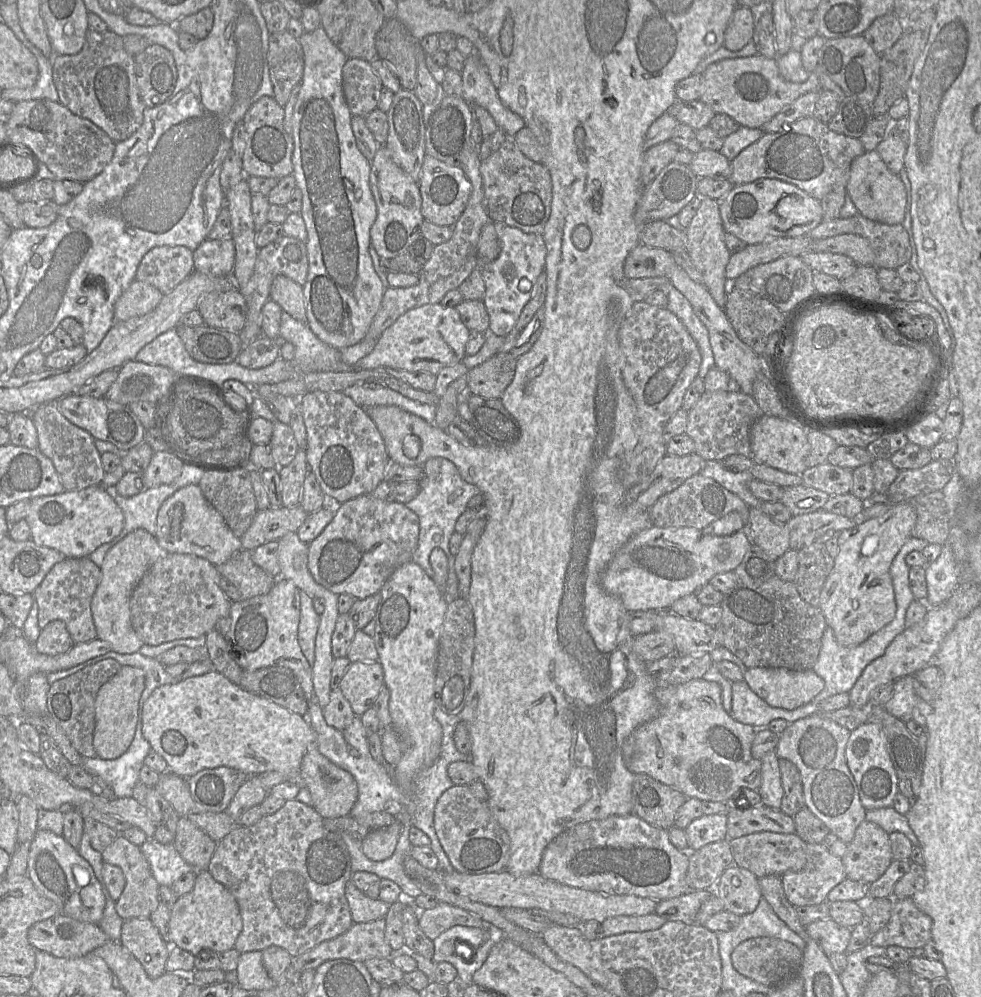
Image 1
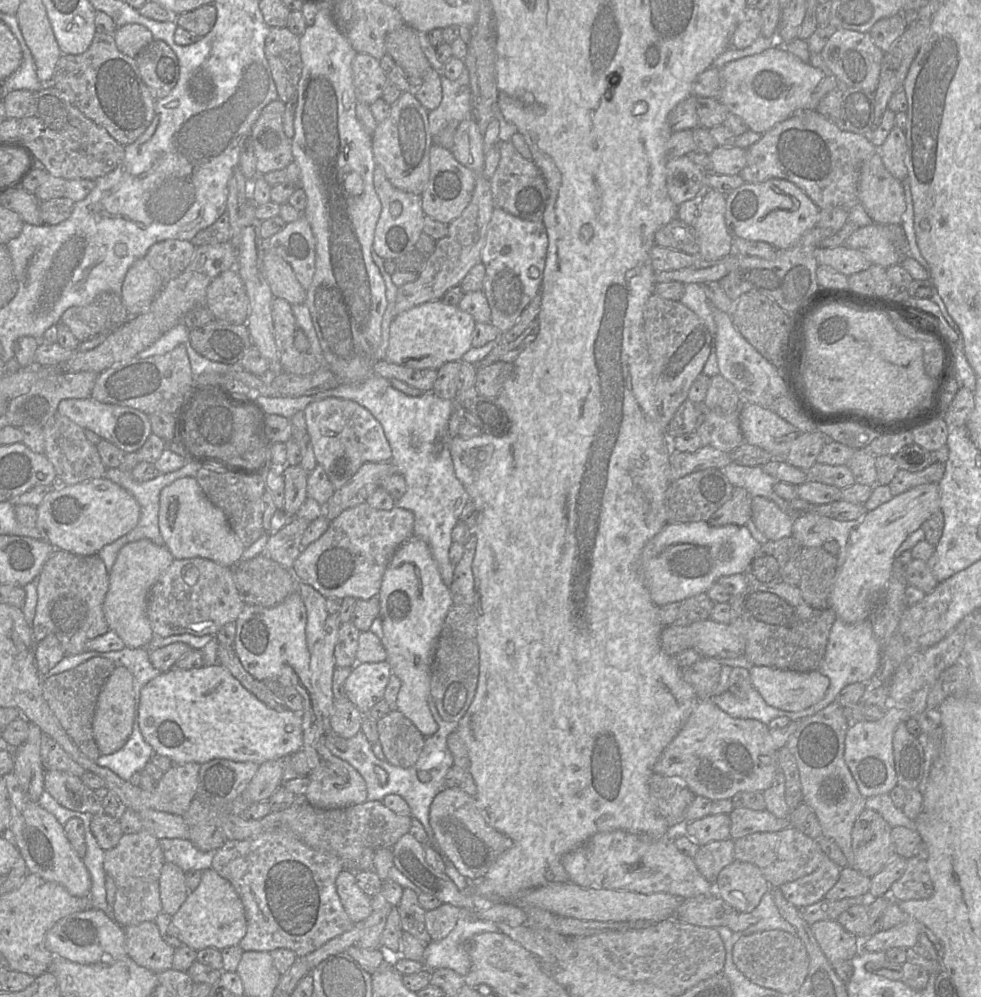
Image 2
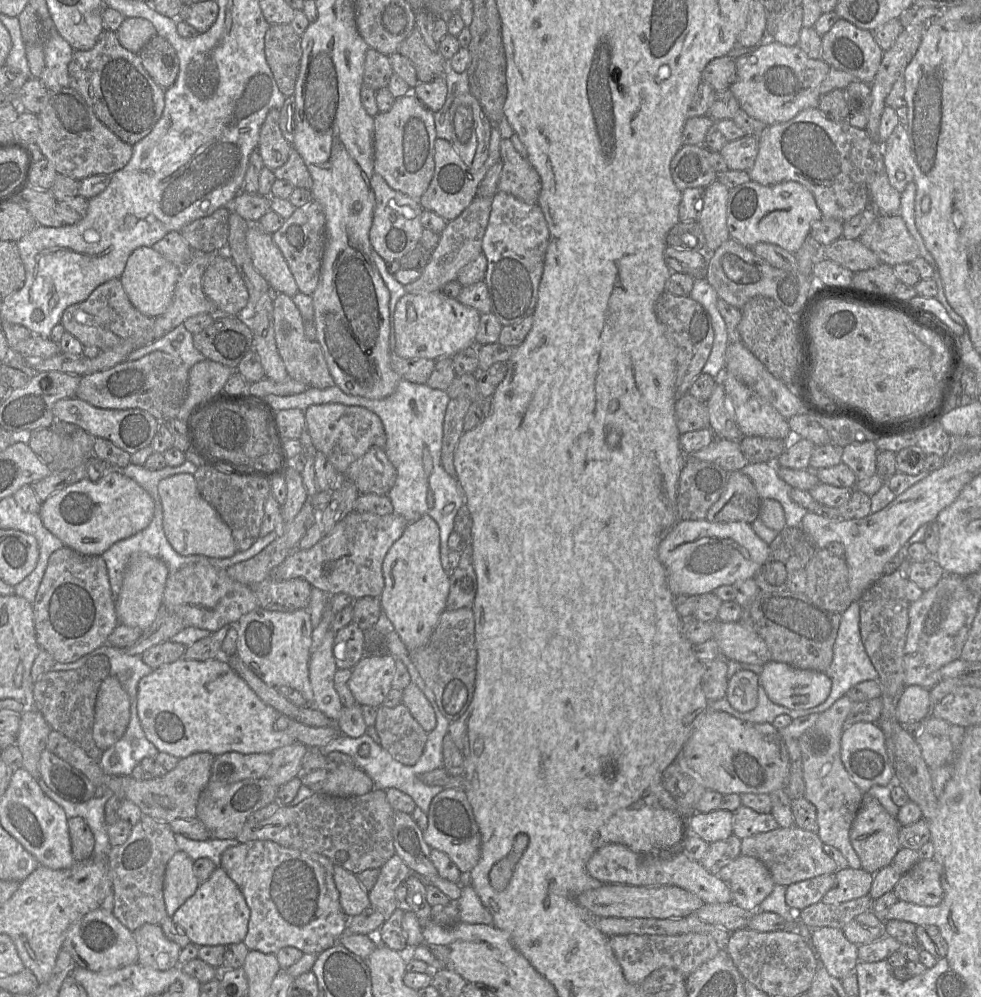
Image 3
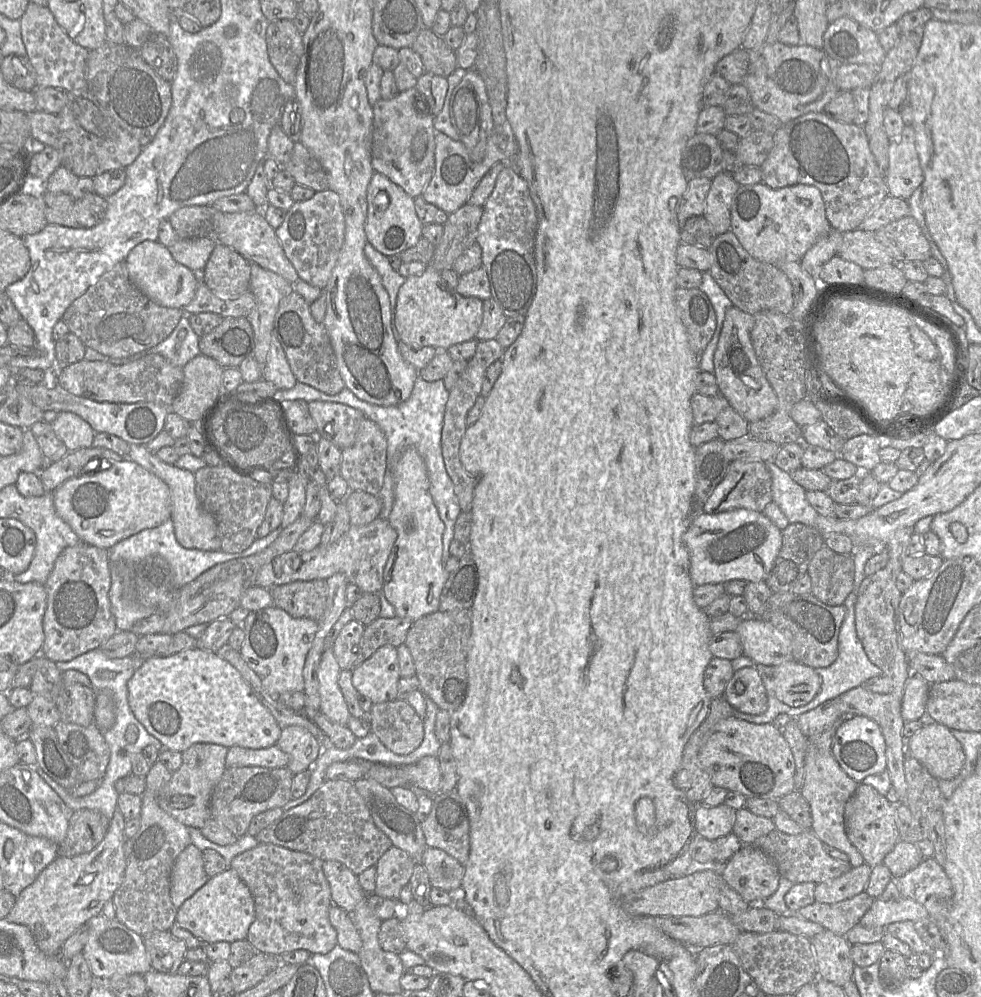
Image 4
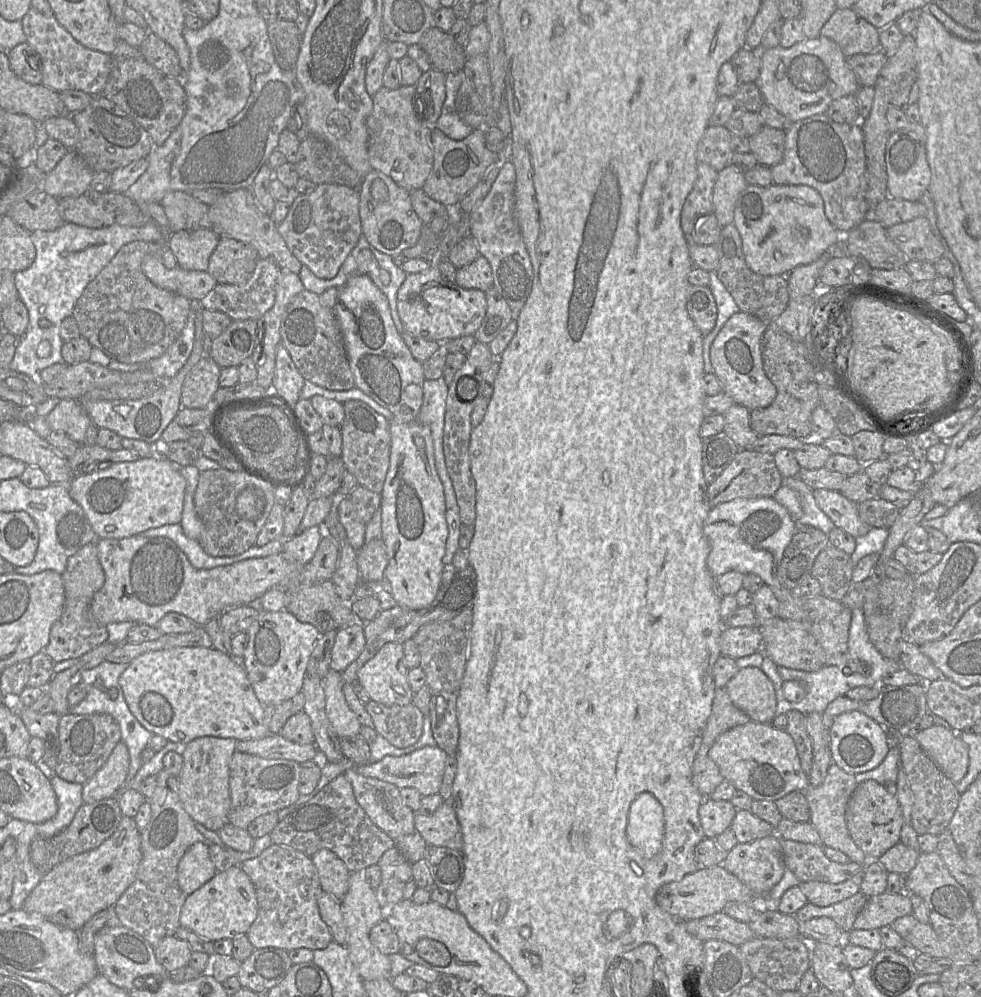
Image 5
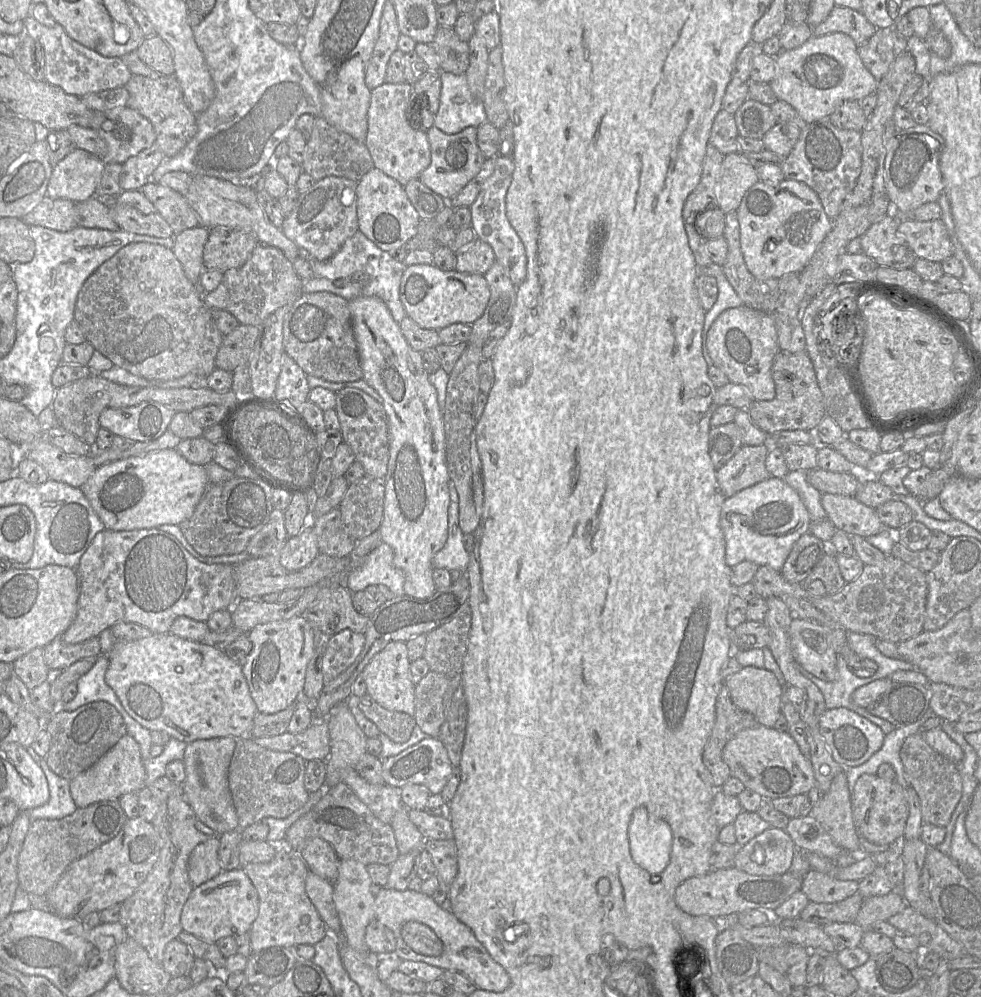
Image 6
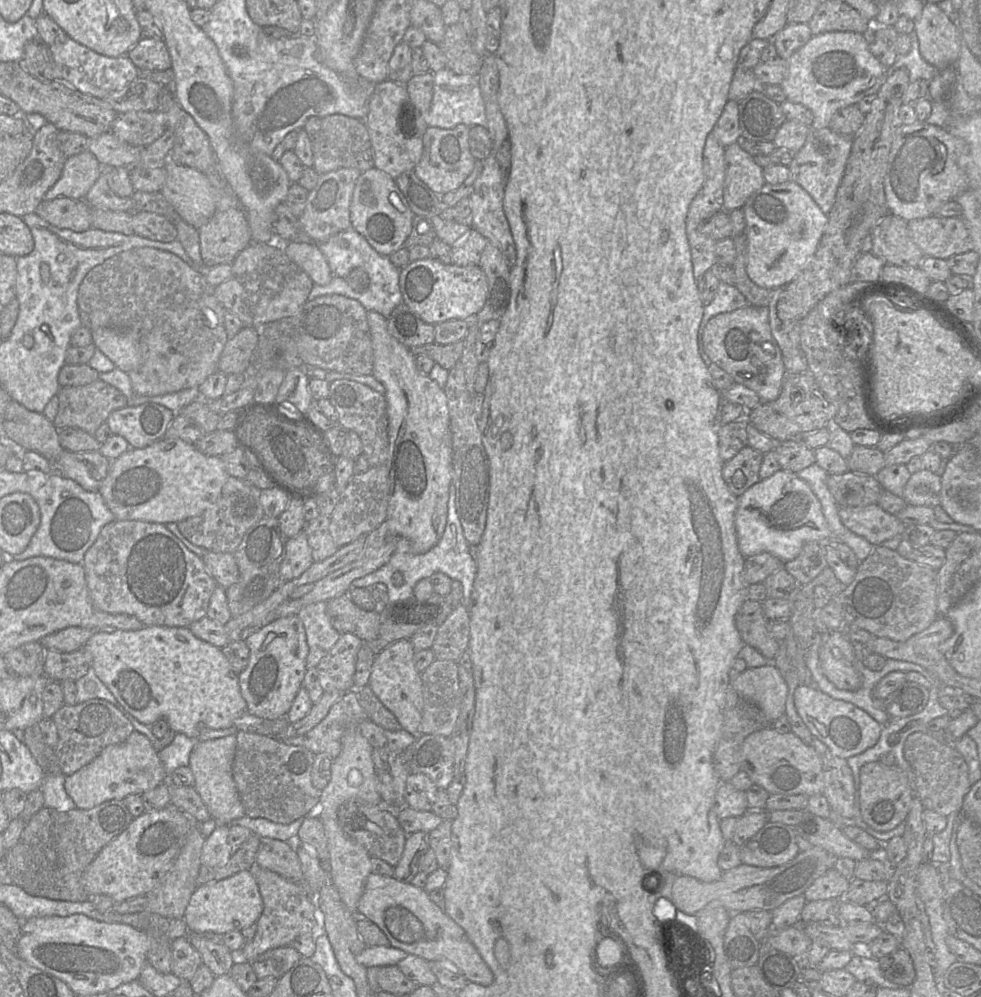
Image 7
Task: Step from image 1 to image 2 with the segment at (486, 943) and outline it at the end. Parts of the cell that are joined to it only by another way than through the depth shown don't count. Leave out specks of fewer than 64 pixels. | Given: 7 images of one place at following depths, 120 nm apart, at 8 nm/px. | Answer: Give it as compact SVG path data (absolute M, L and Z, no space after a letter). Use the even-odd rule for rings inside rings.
M474 917L459 918L454 929L442 940L431 941L425 946L422 964L433 971L438 968L450 968L461 976L466 976L471 967L469 953L465 943L474 935L484 932L498 932L492 921Z

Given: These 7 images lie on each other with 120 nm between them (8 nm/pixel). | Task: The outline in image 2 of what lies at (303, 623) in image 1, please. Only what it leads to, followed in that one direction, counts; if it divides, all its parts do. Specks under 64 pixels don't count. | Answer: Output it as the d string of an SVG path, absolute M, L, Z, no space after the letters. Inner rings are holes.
M299 582L298 592L306 608L306 641L311 653L314 644L322 635L324 624L329 615L326 609L326 598L312 586L304 582Z

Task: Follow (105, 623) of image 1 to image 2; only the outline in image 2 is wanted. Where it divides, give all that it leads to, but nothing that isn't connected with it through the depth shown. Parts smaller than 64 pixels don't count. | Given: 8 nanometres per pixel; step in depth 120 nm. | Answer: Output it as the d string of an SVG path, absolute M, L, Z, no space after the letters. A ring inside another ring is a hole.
M148 539L124 545L109 572L109 588L103 611L109 628L115 631L127 647L146 648L154 637L147 616L147 597L152 586L175 558L166 546L158 546Z

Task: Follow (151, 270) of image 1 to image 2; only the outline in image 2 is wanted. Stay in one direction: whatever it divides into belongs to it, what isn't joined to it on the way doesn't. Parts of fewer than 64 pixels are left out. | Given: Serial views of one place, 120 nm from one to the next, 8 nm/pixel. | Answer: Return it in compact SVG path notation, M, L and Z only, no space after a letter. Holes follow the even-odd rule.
M168 239L153 244L144 258L166 283L185 270L191 262L195 249L190 241Z

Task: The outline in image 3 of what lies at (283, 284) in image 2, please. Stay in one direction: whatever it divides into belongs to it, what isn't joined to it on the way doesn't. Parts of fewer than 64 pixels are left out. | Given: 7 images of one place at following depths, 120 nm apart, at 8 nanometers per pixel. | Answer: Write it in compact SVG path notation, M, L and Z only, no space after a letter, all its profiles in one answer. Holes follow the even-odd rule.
M250 224L246 231L246 243L255 269L268 282L271 290L293 298L299 289L272 235L258 224Z

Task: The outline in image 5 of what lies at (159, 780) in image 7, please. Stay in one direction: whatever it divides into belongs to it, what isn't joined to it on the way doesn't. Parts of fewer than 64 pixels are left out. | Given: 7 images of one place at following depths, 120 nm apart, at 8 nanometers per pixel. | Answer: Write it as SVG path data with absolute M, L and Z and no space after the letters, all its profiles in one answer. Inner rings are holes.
M120 741L106 763L83 784L83 802L92 804L116 796L125 787L129 764L128 748L123 741Z

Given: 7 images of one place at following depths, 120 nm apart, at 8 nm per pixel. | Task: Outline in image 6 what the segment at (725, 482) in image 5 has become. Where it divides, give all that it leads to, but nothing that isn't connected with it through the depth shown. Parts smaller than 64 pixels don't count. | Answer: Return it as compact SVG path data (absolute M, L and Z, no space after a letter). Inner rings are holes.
M764 444L743 445L724 466L716 471L717 482L726 498L772 477L765 465L769 449Z

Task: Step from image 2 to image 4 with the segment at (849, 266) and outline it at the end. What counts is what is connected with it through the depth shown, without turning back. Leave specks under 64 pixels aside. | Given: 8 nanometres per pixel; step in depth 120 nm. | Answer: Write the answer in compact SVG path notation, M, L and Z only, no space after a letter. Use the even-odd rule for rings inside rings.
M859 228L842 232L842 245L838 255L864 270L894 263L884 246L876 239L874 232Z

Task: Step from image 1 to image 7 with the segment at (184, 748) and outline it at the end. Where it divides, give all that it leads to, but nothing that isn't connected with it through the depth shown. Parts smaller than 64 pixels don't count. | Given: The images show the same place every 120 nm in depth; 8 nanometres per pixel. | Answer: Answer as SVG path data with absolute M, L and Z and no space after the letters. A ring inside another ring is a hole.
M144 626L139 630L121 629L99 629L88 639L82 647L92 655L92 668L99 679L109 688L118 702L141 723L151 726L159 721L165 720L170 729L176 733L183 733L190 738L198 738L204 728L224 729L233 726L234 720L247 711L247 703L241 694L239 685L239 673L230 664L224 655L222 648L219 648L207 641L195 636L189 627L170 626Z

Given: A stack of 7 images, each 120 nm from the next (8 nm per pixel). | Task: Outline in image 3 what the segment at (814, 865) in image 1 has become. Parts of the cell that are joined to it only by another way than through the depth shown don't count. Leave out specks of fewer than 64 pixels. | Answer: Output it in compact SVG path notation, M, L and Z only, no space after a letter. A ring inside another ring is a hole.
M823 874L787 886L785 901L794 911L800 911L821 901L833 887L835 874Z

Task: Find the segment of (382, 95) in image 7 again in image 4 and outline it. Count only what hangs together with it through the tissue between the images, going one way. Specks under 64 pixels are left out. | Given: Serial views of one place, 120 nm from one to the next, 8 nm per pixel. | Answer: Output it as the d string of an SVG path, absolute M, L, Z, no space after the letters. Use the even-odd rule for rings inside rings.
M413 87L399 92L391 99L381 98L373 106L372 168L374 172L383 174L393 183L399 185L413 198L422 194L435 170L434 116L427 114L426 106L423 106L421 101L418 101L417 105L417 96L421 97L422 95Z

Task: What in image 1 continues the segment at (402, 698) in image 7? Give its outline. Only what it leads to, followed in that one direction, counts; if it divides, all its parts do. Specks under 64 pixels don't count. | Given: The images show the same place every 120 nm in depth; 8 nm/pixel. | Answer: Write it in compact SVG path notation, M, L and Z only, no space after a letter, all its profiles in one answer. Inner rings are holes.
M380 661L351 663L340 683L340 690L356 716L370 709L385 686L384 669Z

